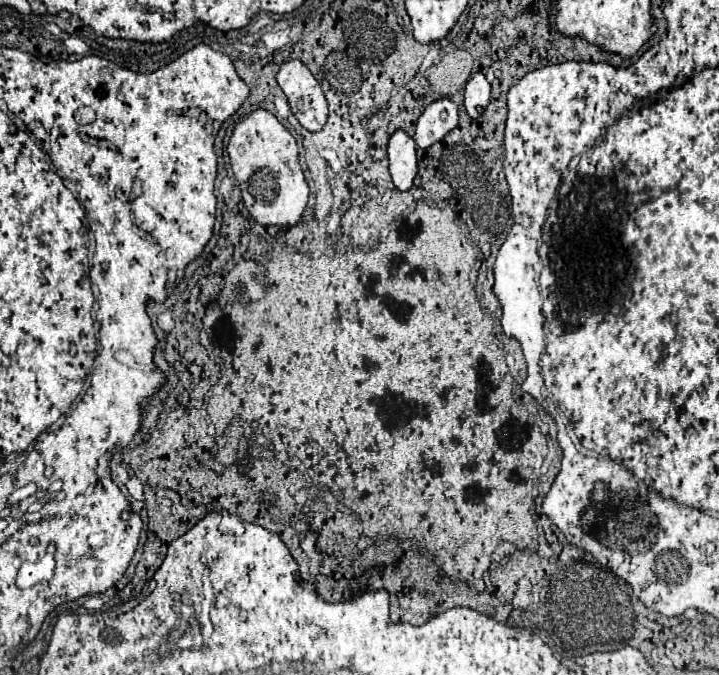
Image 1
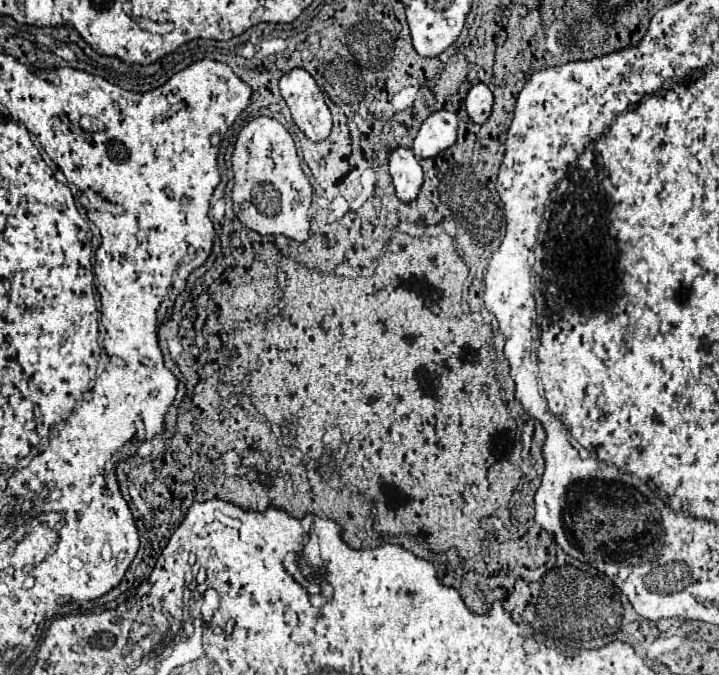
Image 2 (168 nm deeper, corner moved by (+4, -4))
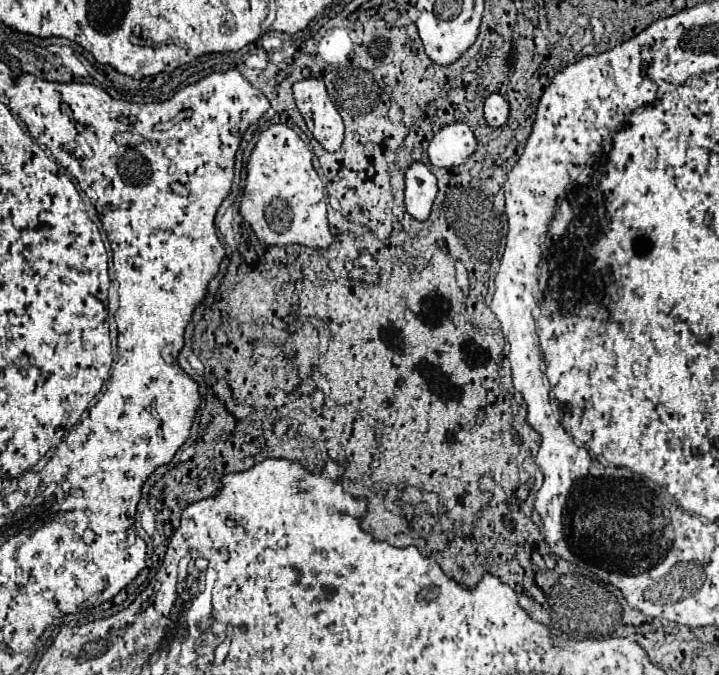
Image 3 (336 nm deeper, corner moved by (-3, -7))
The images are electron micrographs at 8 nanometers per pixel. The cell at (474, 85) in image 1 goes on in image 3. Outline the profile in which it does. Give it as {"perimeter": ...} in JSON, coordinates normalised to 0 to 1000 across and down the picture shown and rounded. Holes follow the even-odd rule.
{"perimeter":[[[684,138],[673,153],[673,173],[682,188],[698,188],[709,170],[709,156],[695,138]]]}

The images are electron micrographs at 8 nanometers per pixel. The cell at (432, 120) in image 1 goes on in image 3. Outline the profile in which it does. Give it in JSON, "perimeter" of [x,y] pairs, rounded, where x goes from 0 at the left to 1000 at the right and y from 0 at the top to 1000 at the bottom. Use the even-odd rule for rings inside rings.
{"perimeter":[[[645,182],[615,188],[598,209],[595,230],[604,247],[637,247],[662,224],[662,203]]]}

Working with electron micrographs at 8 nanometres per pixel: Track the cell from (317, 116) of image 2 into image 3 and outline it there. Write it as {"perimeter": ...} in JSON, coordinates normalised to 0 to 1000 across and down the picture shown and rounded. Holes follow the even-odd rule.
{"perimeter":[[[423,117],[409,126],[409,147],[437,206],[453,224],[470,224],[478,206],[478,182],[445,117]]]}

